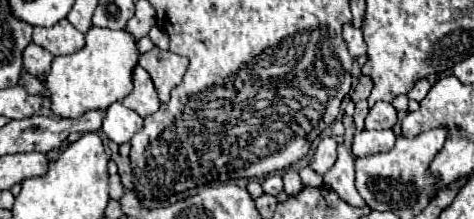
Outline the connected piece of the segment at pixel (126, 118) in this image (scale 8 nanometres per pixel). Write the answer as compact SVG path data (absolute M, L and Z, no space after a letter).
M113 103L103 119L103 133L117 145L129 143L141 127L143 119L133 109L127 109L123 103Z

